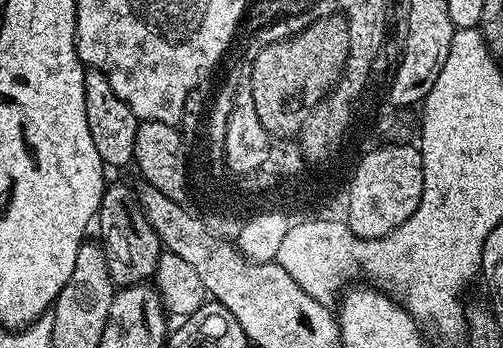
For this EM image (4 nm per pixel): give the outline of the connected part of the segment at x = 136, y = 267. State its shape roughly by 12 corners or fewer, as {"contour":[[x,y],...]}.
{"contour":[[107,186],[96,216],[115,288],[153,280],[164,248],[135,188]]}

